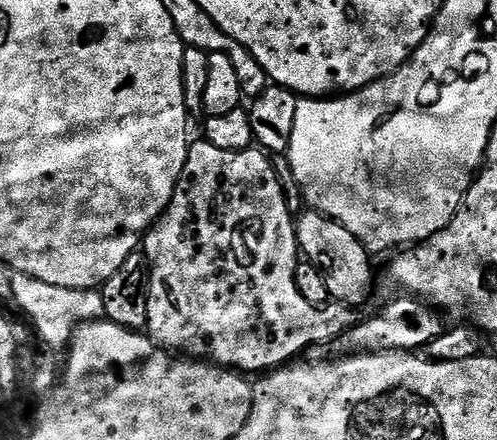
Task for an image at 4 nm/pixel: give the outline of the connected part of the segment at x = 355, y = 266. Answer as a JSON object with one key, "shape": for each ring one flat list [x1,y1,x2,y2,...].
{"shape":[[314,211,304,212,298,218,297,232,299,235,299,247,304,258,307,257,319,269,327,269,327,281,325,277,325,289,335,296,334,300,356,307,371,293,371,261,372,254,367,252,359,240,341,223,337,223,331,217]]}

